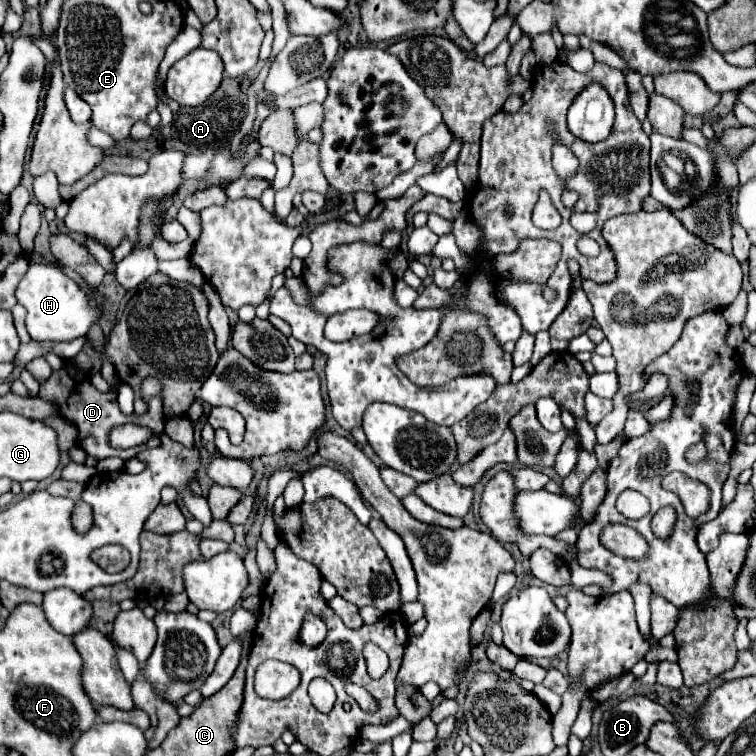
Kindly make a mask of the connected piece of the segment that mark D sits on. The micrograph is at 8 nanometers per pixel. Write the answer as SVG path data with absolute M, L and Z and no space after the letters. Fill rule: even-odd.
M64 360L62 368L60 370L54 370L52 376L40 386L40 392L38 392L38 398L52 404L58 414L74 424L78 428L78 446L92 458L96 460L102 460L102 458L108 458L108 456L118 456L122 460L128 460L128 458L134 458L138 452L146 450L146 448L156 448L160 446L160 438L154 436L150 438L146 444L140 444L140 446L134 446L134 448L128 448L128 450L114 450L108 446L108 432L110 428L118 426L118 424L126 424L126 422L134 422L134 424L142 424L142 426L148 426L154 430L154 434L160 434L162 432L162 426L164 426L164 410L162 410L162 402L158 400L158 392L160 392L160 386L156 388L156 392L152 394L152 404L148 408L146 414L138 416L138 414L122 414L120 408L118 408L118 394L114 390L108 390L108 392L98 392L92 382L90 382L90 374L80 370L74 360Z

